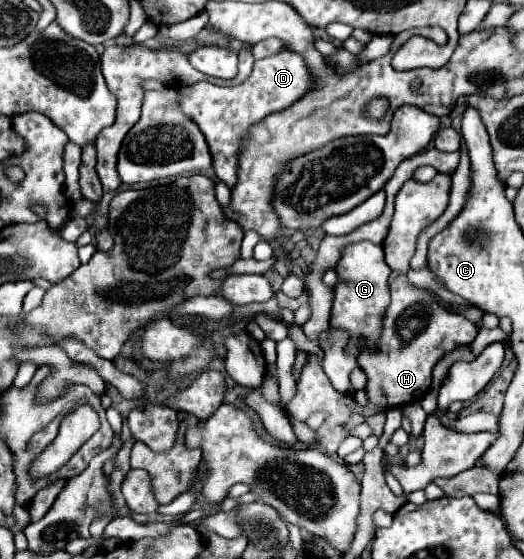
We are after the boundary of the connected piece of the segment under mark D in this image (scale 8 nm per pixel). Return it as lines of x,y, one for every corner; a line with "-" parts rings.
283,50
275,56
255,60
251,76
239,86
223,88
209,82
199,82
195,86
183,88
181,108
187,116
191,116
199,124
201,132
205,134
213,156
213,168
217,178
223,180
229,188
233,188
237,184
239,152
247,130
255,126
259,120
267,118
269,114
293,106
313,88
315,88
315,78
311,76
311,70
307,68
303,56
291,50

